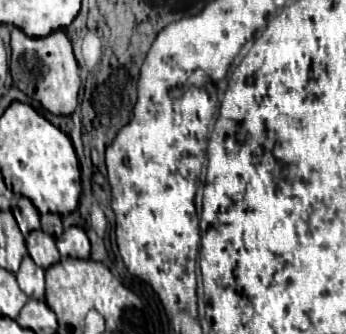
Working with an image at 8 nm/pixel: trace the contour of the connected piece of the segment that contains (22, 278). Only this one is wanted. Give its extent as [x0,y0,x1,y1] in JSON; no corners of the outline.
[17,254,45,300]

